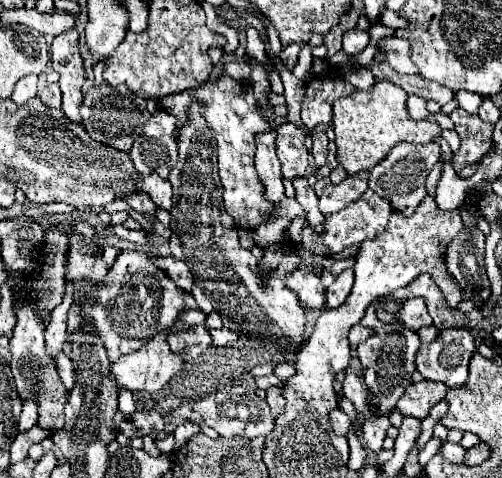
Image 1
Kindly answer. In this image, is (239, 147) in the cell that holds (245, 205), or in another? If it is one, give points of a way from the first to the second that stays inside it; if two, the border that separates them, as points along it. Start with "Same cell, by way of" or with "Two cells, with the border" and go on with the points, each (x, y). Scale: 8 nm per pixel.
Same cell, by way of (237, 169)

